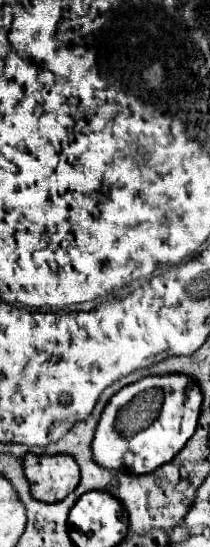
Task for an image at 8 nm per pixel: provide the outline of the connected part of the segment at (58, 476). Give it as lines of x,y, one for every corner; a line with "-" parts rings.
32,455
22,461
30,493
36,501
56,503
72,493
80,483
80,469
68,455

